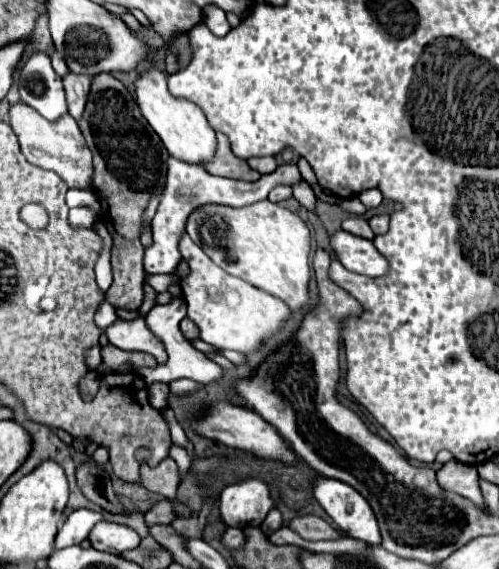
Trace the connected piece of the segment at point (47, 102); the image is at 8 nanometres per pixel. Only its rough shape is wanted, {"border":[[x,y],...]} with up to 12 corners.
{"border":[[45,53],[21,69],[23,103],[49,121],[69,113],[63,79]]}

